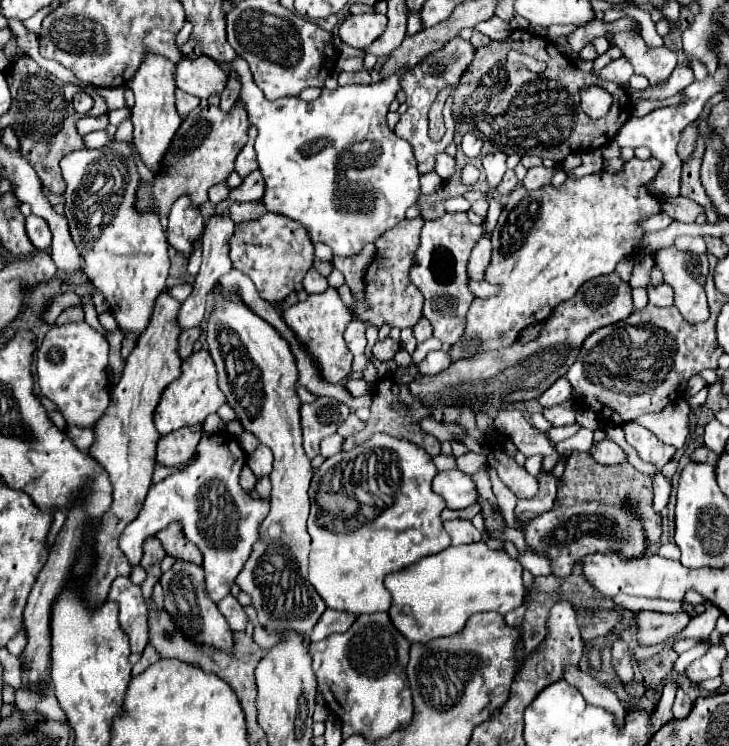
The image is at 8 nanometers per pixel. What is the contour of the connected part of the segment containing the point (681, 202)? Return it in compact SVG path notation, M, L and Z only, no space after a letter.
M674 197L674 199L664 199L662 201L662 211L668 213L672 219L682 221L682 223L692 223L698 215L706 213L706 209L686 197Z

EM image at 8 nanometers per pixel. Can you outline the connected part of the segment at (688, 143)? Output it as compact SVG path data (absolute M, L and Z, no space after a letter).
M692 121L684 131L682 131L682 137L678 141L678 157L680 161L688 161L694 153L694 145L696 145L696 139L698 139L698 121Z

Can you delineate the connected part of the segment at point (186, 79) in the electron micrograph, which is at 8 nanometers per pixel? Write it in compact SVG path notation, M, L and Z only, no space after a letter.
M182 57L182 61L176 65L174 75L178 89L200 99L206 99L214 93L222 93L228 79L228 75L210 57Z

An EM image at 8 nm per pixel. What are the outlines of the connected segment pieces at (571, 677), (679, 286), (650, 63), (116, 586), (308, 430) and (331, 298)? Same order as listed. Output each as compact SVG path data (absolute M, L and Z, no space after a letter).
M580 667L578 669L566 669L566 677L564 679L570 685L574 685L584 695L584 699L590 705L598 705L598 707L604 707L610 713L614 713L614 723L618 727L624 725L624 713L626 711L622 707L618 695L612 689L608 689L604 683L594 679L590 673L584 673Z
M668 247L668 249L662 249L656 253L654 263L662 269L664 281L674 289L674 305L678 307L680 315L692 325L706 321L708 303L706 303L704 283L706 283L706 275L708 275L708 257L694 255L694 253L682 253L682 251L676 251L674 247Z
M616 33L612 37L612 45L618 47L624 53L624 57L632 63L634 73L648 77L650 83L660 83L660 81L668 79L676 67L674 51L670 51L666 47L650 49L644 45L640 35Z
M116 577L110 585L106 601L118 603L120 627L130 639L132 653L142 653L148 645L148 627L146 627L146 603L140 593L140 587L130 581L130 577Z
M318 397L314 403L300 407L304 451L308 459L314 459L320 453L320 441L328 435L334 435L348 413L350 409L332 397Z
M334 287L326 289L326 293L320 295L308 295L306 301L298 301L284 309L282 313L288 327L296 333L296 337L308 347L312 357L318 361L322 377L330 383L340 383L346 379L346 375L352 371L352 359L354 355L346 347L344 331L348 323L354 319L350 309L346 309L346 303L340 299L338 291Z

